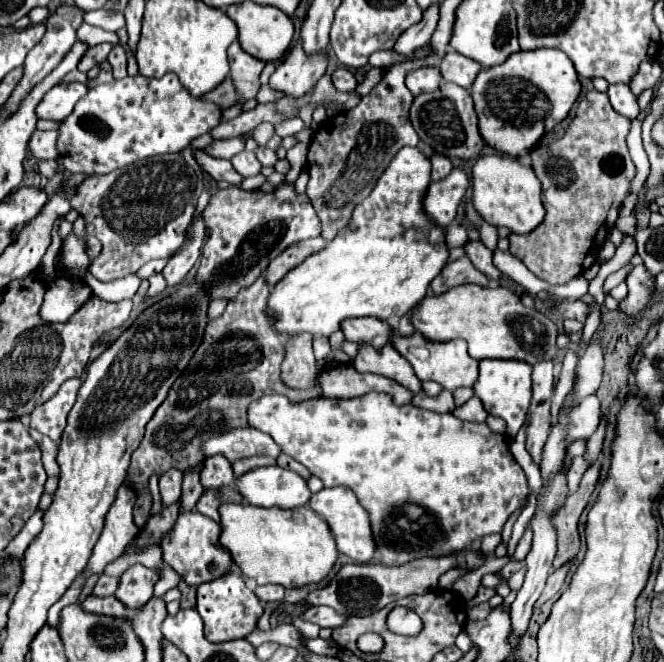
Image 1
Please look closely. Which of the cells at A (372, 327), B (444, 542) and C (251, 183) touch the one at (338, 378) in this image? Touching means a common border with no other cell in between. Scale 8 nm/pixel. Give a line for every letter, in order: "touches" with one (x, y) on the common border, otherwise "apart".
A: apart
B: touches (368, 393)
C: apart

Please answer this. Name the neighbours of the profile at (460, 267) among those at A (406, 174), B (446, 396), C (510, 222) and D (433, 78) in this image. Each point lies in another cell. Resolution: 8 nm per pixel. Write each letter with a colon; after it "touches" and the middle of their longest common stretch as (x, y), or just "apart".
A: touches (435, 276)
B: apart
C: apart
D: apart

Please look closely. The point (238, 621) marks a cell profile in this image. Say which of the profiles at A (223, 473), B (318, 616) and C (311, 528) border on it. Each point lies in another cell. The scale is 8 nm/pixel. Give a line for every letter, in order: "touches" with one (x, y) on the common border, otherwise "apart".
A: apart
B: apart
C: touches (238, 570)

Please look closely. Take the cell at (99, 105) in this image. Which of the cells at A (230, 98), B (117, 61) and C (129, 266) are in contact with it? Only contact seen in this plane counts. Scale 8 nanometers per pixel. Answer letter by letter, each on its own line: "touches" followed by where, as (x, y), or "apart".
A: touches (213, 102)
B: touches (121, 78)
C: touches (138, 161)

